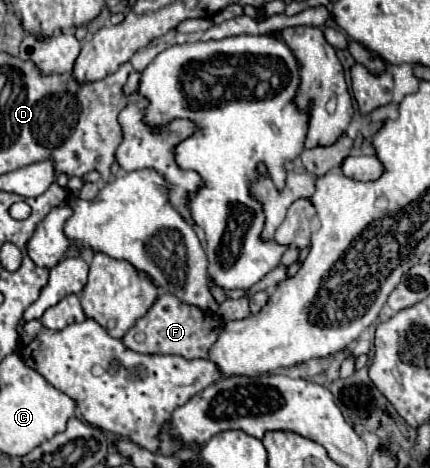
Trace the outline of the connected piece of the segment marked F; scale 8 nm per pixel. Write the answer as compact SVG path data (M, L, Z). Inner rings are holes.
M161 295L157 301L151 305L151 309L135 323L133 329L127 331L123 337L125 347L137 353L171 353L171 355L181 355L183 359L197 359L205 357L209 347L217 341L221 327L211 325L211 315L203 313L199 307L185 305L173 295ZM143 331L145 341L137 341L135 335Z

